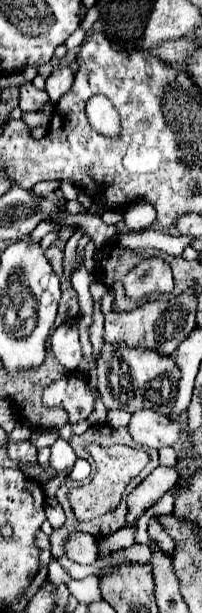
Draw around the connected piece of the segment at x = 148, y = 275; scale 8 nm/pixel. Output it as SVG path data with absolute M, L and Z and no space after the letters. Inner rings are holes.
M161 258L143 259L133 270L127 272L123 288L125 296L133 302L139 302L151 294L169 296L173 292L171 268Z

